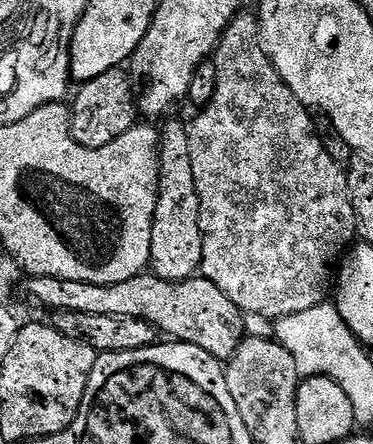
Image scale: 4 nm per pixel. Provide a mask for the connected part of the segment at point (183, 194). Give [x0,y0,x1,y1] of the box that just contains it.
[151,120,203,280]

